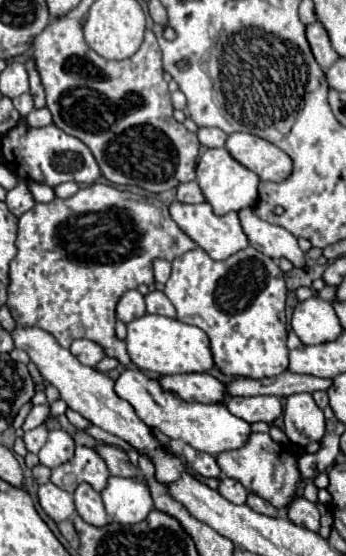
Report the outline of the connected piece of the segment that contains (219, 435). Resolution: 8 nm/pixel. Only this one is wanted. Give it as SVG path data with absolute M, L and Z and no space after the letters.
M123 369L121 375L115 379L115 393L117 397L131 403L139 419L153 431L159 431L169 439L181 439L193 449L209 455L217 455L229 449L239 449L241 445L245 445L245 437L249 437L251 433L249 423L231 415L225 403L215 403L215 405L187 403L177 393L165 391L157 379L147 377L139 369Z

